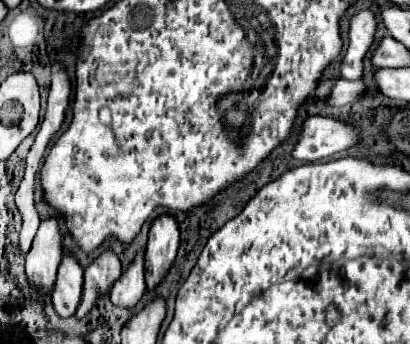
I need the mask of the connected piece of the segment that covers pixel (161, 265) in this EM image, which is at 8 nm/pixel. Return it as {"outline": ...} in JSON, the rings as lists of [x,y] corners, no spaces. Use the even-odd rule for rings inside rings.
{"outline":[[[159,216],[149,230],[145,248],[145,282],[147,290],[155,290],[175,262],[179,248],[179,228],[175,218]]]}

